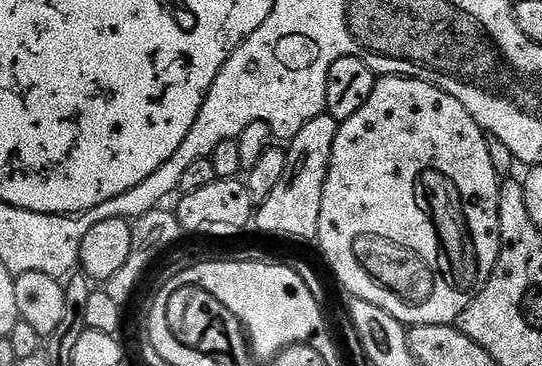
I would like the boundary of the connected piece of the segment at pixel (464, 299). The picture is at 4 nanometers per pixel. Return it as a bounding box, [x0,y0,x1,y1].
[316,76,501,326]

